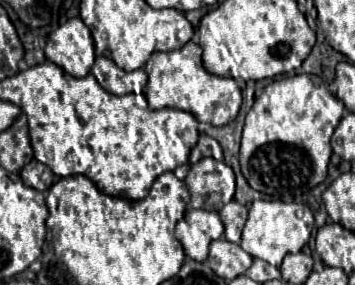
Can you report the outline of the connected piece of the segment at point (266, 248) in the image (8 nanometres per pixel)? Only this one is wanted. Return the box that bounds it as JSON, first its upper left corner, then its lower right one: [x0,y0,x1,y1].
[240,200,314,266]

